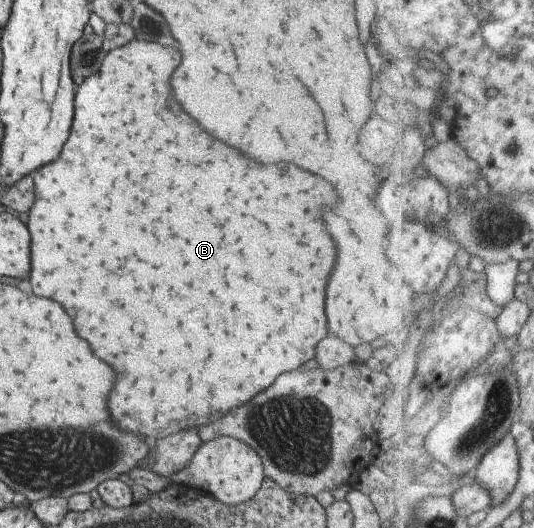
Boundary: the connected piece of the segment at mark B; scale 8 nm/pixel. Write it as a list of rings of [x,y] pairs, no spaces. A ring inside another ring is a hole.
[[[130,41],[122,47],[116,47],[112,49],[104,61],[102,61],[102,67],[98,69],[98,73],[86,77],[80,87],[76,89],[76,95],[74,95],[74,121],[72,121],[72,133],[70,137],[66,139],[62,151],[60,151],[60,157],[54,161],[54,163],[48,163],[48,167],[42,167],[40,171],[33,171],[30,173],[32,181],[34,183],[33,194],[34,201],[27,211],[28,220],[26,221],[26,227],[30,236],[29,258],[30,258],[30,285],[32,285],[32,293],[38,295],[38,297],[46,297],[46,299],[52,299],[52,301],[60,301],[60,305],[64,307],[64,311],[70,315],[74,327],[76,327],[76,333],[88,341],[92,353],[106,361],[114,371],[116,371],[116,385],[112,389],[112,395],[108,397],[108,411],[112,413],[112,417],[116,419],[118,425],[130,429],[130,431],[138,431],[140,435],[149,441],[151,444],[158,438],[166,437],[171,433],[184,428],[197,428],[204,425],[204,423],[210,423],[212,419],[218,419],[220,415],[228,413],[232,407],[238,407],[242,403],[246,403],[250,397],[254,397],[256,393],[260,393],[262,389],[266,389],[280,373],[284,371],[292,371],[296,367],[300,367],[304,361],[312,359],[314,357],[314,347],[316,343],[326,335],[326,319],[324,319],[324,289],[326,289],[326,281],[328,281],[328,275],[332,271],[332,261],[336,259],[336,247],[330,239],[330,235],[326,233],[324,229],[324,223],[320,219],[324,207],[326,207],[326,201],[336,201],[336,191],[334,187],[316,177],[316,175],[310,175],[308,171],[302,171],[290,163],[272,163],[272,165],[260,165],[256,161],[250,161],[246,159],[244,155],[240,155],[236,149],[212,139],[200,125],[196,125],[192,119],[188,119],[184,113],[180,113],[178,105],[174,103],[172,99],[172,91],[170,91],[170,75],[172,71],[176,69],[176,65],[180,63],[180,53],[176,49],[168,49],[168,47],[162,47],[158,43],[148,43],[148,41]],[[140,363],[142,363],[142,383],[168,383],[168,385],[140,385]]]

